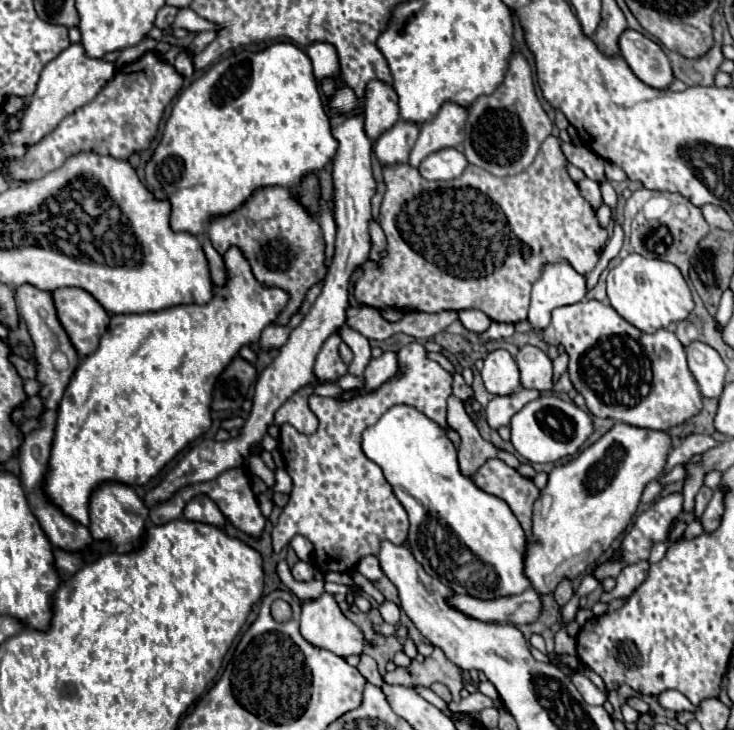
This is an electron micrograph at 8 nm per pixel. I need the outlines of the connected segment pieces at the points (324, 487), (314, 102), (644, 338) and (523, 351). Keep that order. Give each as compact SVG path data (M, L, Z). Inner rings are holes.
M411 342L399 350L399 376L385 382L377 392L349 400L311 394L309 406L319 418L317 432L307 436L297 432L291 424L283 424L279 430L279 452L293 480L293 488L273 528L273 550L281 552L295 534L301 534L313 544L315 568L325 574L353 570L363 556L379 554L383 540L403 544L409 530L407 512L393 494L381 468L363 454L361 434L391 406L407 404L445 428L447 438L459 446L459 434L447 424L451 382L453 376L427 358L423 344Z
M275 42L261 50L241 48L211 66L179 94L165 122L163 138L145 166L145 184L155 198L171 202L171 228L175 232L199 236L209 218L237 210L257 186L297 186L305 174L331 162L335 150L337 140L331 134L307 52L293 42Z
M581 300L577 304L559 306L551 314L551 324L545 330L535 330L529 320L515 324L517 332L535 332L543 338L547 346L563 346L569 356L569 378L573 388L583 394L587 402L587 410L597 418L613 418L631 426L653 428L653 430L669 430L693 414L701 410L701 392L697 390L697 382L689 374L685 362L685 350L679 338L661 328L655 334L645 334L637 330L633 324L623 320L609 304L599 300Z
M523 346L519 348L515 356L519 372L521 372L521 384L525 388L535 388L541 392L547 392L553 388L551 378L553 378L553 364L549 356L535 346Z

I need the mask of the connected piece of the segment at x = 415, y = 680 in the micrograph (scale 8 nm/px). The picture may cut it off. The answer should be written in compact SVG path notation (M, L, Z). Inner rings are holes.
M433 648L433 654L427 656L423 662L413 660L411 666L397 667L394 671L387 672L383 678L388 684L409 688L413 688L413 686L429 687L431 682L441 682L451 690L453 700L457 700L457 702L460 698L459 692L463 688L459 668L453 662L449 662L445 658L445 654L441 654L441 650L437 650L437 648Z

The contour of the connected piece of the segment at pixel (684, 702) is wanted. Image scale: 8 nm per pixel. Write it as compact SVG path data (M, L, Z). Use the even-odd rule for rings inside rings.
M673 692L673 698L671 698L671 700L667 700L665 694L661 694L659 700L663 700L663 706L667 706L667 708L671 708L671 710L675 712L695 712L698 708L698 705L691 704L691 702L689 702L681 692Z

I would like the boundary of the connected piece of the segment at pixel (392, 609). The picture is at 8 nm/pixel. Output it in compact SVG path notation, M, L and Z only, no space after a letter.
M385 600L381 606L379 606L379 612L383 616L383 620L387 624L393 624L393 626L399 626L401 609L392 601Z

